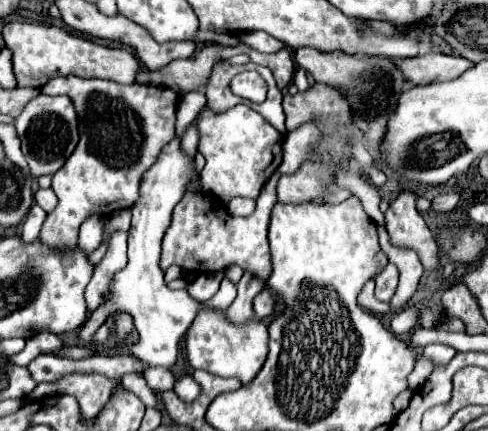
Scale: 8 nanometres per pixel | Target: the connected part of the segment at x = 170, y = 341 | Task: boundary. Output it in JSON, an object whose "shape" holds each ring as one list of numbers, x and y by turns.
{"shape":[[174,137,164,151,160,153,160,159,146,171,142,185,140,185,140,199,132,207,132,225,128,231,128,265,114,273,110,285,108,285,108,297,106,301,92,313,92,317,82,325,80,339,90,343,90,337,96,333,96,329,116,311,126,311,134,317,134,325,140,333,140,341,127,344,131,355,144,361,146,367,164,367,172,369,178,359,178,343,186,329,190,327,192,319,196,317,196,311,200,305,208,305,214,309,228,309,230,303,236,297,236,287,230,279,221,281,218,293,208,303,198,303,188,297,186,291,172,291,164,283,164,273,158,267,160,261,160,241,164,237,164,231,170,225,170,215,176,203,184,195,184,187,194,177,194,161,190,161,180,151,180,141]]}

